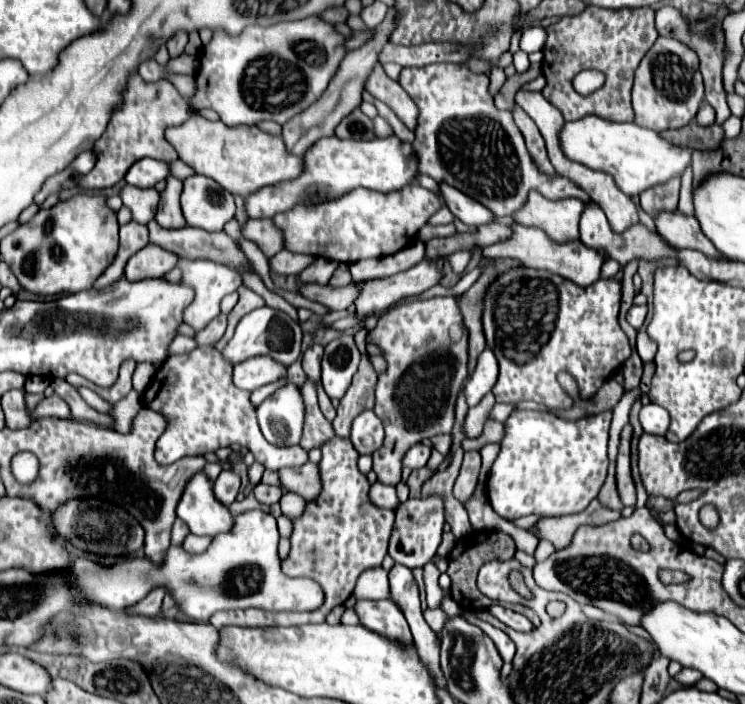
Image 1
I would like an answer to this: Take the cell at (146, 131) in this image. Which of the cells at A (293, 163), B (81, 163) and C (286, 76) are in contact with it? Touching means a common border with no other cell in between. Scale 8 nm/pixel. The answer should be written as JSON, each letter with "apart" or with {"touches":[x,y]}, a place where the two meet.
{"A":{"touches":[171,144]},"B":{"touches":[93,165]},"C":{"touches":[188,104]}}

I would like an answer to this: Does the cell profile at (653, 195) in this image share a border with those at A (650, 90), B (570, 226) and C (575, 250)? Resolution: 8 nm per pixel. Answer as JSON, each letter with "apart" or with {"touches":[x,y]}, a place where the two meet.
{"A":"apart","B":"apart","C":"apart"}

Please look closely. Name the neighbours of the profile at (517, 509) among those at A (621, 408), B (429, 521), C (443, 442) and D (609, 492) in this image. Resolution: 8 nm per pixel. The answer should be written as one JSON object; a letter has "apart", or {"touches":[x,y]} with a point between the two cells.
{"A":{"touches":[608,438]},"B":"apart","C":"apart","D":{"touches":[604,480]}}

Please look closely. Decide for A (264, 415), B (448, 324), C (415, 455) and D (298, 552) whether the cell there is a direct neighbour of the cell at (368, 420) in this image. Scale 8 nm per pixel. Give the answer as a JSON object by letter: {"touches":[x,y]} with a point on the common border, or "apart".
{"A":"apart","B":{"touches":[383,430]},"C":"apart","D":{"touches":[353,446]}}

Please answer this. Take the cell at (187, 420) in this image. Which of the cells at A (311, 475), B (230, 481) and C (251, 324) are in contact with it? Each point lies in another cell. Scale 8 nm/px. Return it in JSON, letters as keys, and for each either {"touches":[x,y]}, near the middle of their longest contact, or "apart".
{"A":{"touches":[292,466]},"B":"apart","C":{"touches":[225,359]}}

